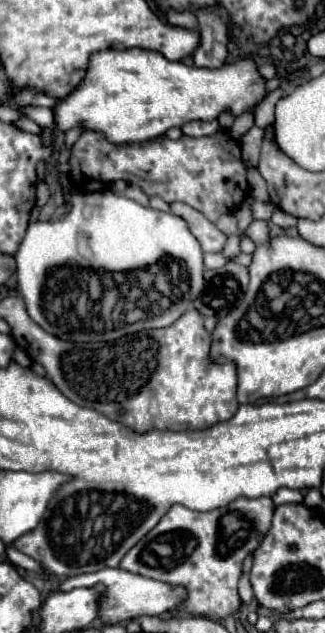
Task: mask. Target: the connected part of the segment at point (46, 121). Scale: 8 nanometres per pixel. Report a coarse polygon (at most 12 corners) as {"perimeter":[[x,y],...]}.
{"perimeter":[[19,107],[25,117],[47,129],[45,145],[51,143],[53,117],[45,107]]}

